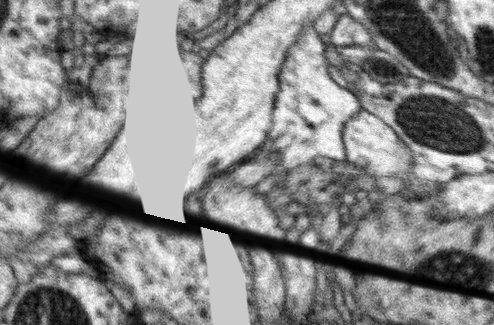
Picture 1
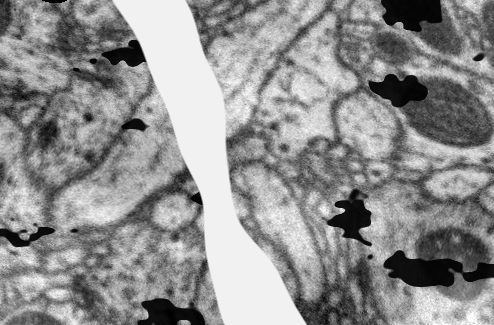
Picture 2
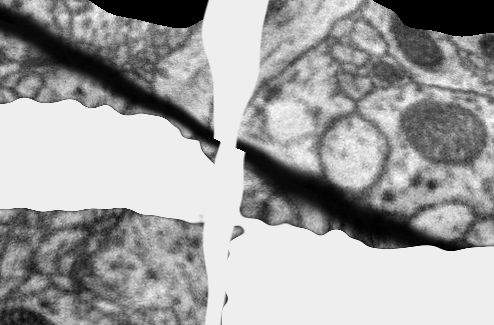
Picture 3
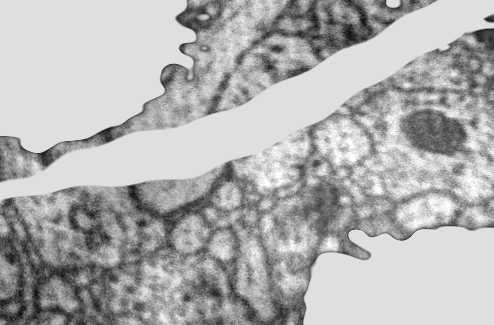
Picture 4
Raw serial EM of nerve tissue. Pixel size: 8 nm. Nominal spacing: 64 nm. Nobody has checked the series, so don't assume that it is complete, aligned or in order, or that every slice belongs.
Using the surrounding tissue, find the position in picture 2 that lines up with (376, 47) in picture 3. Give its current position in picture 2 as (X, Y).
(376, 18)

